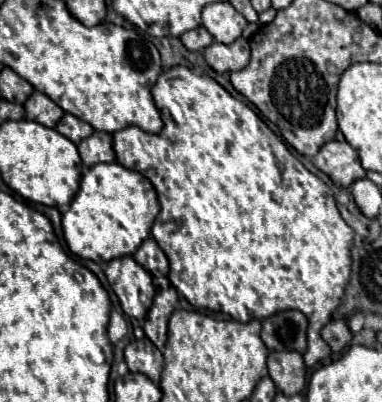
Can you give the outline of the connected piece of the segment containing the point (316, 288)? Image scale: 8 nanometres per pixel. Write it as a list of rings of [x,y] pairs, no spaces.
[[[176,65],[176,67],[170,67],[170,69],[164,69],[158,75],[158,81],[152,87],[152,97],[154,97],[154,103],[158,105],[162,121],[164,121],[162,131],[160,133],[146,133],[140,127],[130,125],[130,127],[126,127],[122,131],[112,133],[112,147],[114,147],[114,153],[116,153],[116,161],[120,165],[124,165],[126,169],[140,171],[154,185],[156,193],[158,193],[160,213],[158,213],[158,217],[156,217],[156,221],[152,225],[152,237],[156,239],[156,243],[160,245],[160,249],[166,253],[166,257],[170,261],[170,273],[168,273],[170,283],[176,287],[178,293],[182,293],[188,299],[188,303],[193,307],[212,309],[212,312],[220,311],[242,323],[250,321],[250,315],[251,318],[254,317],[254,319],[262,321],[262,319],[278,313],[278,311],[298,309],[310,319],[308,349],[304,353],[306,365],[312,367],[318,361],[330,357],[332,351],[326,349],[326,341],[320,337],[320,329],[332,319],[332,313],[336,311],[336,307],[338,307],[338,303],[342,299],[342,291],[344,291],[344,287],[346,287],[346,283],[350,279],[350,243],[352,243],[352,235],[354,235],[354,231],[344,223],[344,219],[340,217],[340,213],[336,209],[332,189],[320,177],[310,173],[288,151],[288,147],[282,143],[282,139],[246,103],[232,97],[212,77],[194,75],[188,67]]]

